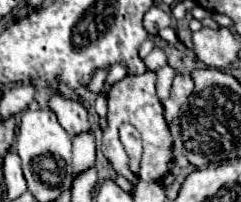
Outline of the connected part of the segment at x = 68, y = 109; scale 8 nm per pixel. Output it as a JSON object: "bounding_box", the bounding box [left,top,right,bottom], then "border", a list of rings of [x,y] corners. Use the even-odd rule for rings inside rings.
{"bounding_box":[48,93,90,135],"border":[[[52,93],[50,101],[48,101],[50,109],[56,113],[58,123],[70,133],[70,135],[78,135],[82,131],[90,131],[90,123],[88,123],[88,113],[82,107],[80,101],[76,99],[68,99],[62,93]]]}

